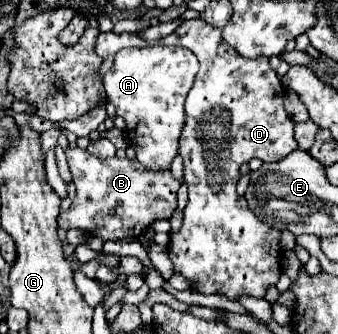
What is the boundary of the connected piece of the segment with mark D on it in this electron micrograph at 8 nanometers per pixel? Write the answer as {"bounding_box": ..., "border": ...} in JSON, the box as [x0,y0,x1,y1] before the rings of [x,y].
{"bounding_box":[155,18,297,300],"border":[[[201,18],[183,20],[181,26],[169,36],[157,40],[155,44],[177,44],[187,46],[195,56],[199,56],[201,70],[193,88],[185,100],[185,126],[179,138],[179,156],[185,166],[185,184],[189,188],[189,202],[183,210],[183,226],[177,232],[171,232],[171,240],[167,246],[169,258],[173,262],[173,270],[183,274],[195,290],[203,294],[225,294],[231,300],[237,300],[241,294],[263,298],[265,288],[277,284],[281,266],[281,250],[279,250],[279,230],[263,224],[247,206],[245,198],[235,192],[235,184],[239,180],[241,164],[251,158],[259,158],[263,162],[275,162],[285,158],[289,152],[297,148],[297,140],[293,136],[293,120],[287,116],[283,108],[283,84],[279,76],[271,70],[269,58],[243,58],[233,46],[223,40],[221,28],[207,26]]]}

